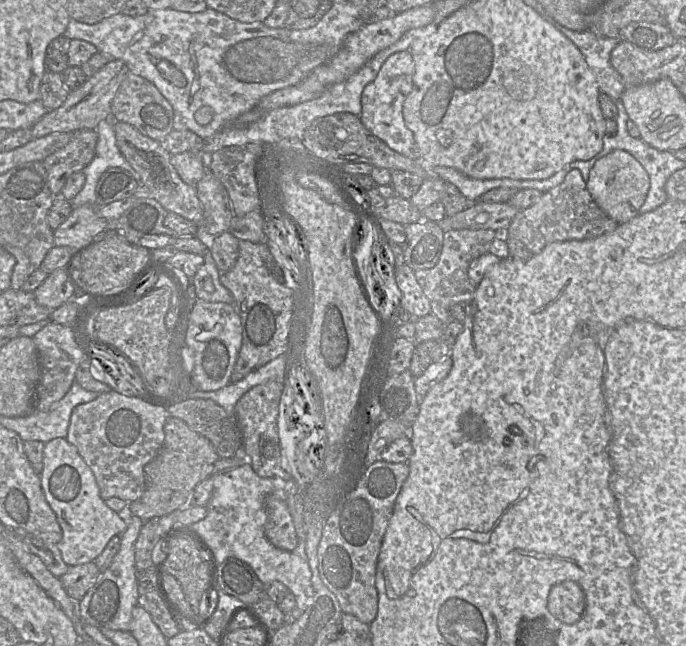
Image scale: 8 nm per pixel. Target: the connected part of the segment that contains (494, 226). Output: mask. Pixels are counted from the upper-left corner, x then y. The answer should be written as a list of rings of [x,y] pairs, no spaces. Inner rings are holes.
[[[474,202],[466,210],[454,216],[446,216],[438,222],[438,225],[444,232],[461,229],[491,229],[503,233],[509,228],[517,213],[518,209],[508,202]]]

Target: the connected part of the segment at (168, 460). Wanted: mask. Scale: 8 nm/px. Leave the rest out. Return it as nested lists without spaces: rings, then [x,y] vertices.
[[[170,416],[165,425],[164,425],[164,434],[165,434],[165,439],[164,439],[164,443],[160,449],[160,451],[158,452],[158,454],[144,467],[144,475],[146,478],[146,489],[143,493],[143,495],[138,499],[135,500],[133,502],[130,502],[128,504],[128,510],[130,512],[130,514],[139,517],[141,520],[143,521],[147,521],[149,519],[153,519],[153,518],[159,518],[161,516],[164,516],[166,514],[169,514],[173,511],[176,511],[178,509],[182,509],[185,506],[193,506],[193,505],[188,505],[188,498],[189,495],[191,494],[191,492],[194,490],[194,488],[196,487],[196,485],[203,481],[204,479],[212,476],[213,474],[213,468],[214,468],[214,464],[215,462],[219,459],[218,454],[216,453],[214,446],[212,445],[212,443],[203,435],[197,433],[196,431],[192,430],[191,428],[188,427],[188,425],[181,419],[179,418],[175,418]]]

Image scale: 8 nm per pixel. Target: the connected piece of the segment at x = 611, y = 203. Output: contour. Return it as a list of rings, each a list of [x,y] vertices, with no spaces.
[[[613,150],[597,160],[589,173],[587,188],[596,204],[618,224],[637,215],[650,187],[650,179],[642,165],[627,151]]]

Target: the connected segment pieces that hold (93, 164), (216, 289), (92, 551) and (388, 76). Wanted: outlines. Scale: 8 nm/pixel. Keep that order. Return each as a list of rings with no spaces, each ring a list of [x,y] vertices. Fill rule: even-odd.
[[[112,118],[102,120],[95,129],[98,136],[95,156],[83,170],[86,181],[82,190],[70,201],[73,208],[84,204],[95,206],[95,191],[98,180],[109,168],[122,168],[129,172],[137,182],[140,181],[139,174],[117,146],[113,122]]]
[[[209,251],[199,255],[206,255],[206,260],[192,278],[197,298],[208,302],[234,304],[233,295],[220,282],[220,271],[210,257]]]
[[[55,438],[45,443],[40,480],[46,501],[62,529],[59,547],[69,567],[94,562],[112,537],[125,532],[127,519],[121,518],[106,505],[100,496],[94,473],[66,438]]]
[[[410,50],[392,54],[382,65],[374,81],[365,86],[361,95],[360,121],[373,135],[385,142],[392,150],[415,161],[422,161],[422,154],[412,131],[403,117],[403,106],[413,89],[414,60]]]

